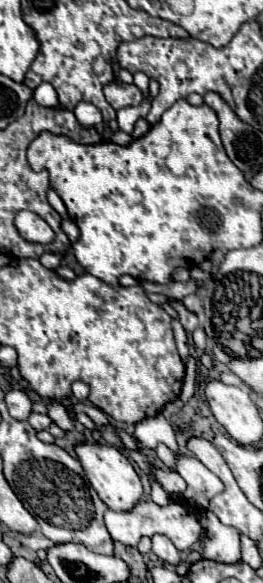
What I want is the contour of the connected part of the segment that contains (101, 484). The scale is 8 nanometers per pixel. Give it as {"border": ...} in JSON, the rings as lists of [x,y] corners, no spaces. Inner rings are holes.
{"border":[[[77,445],[75,453],[85,469],[85,475],[89,477],[93,489],[97,491],[97,495],[101,497],[101,501],[113,509],[113,511],[129,511],[133,509],[133,505],[137,505],[137,501],[143,495],[143,487],[141,487],[141,479],[133,469],[133,463],[117,449],[111,445]]]}

